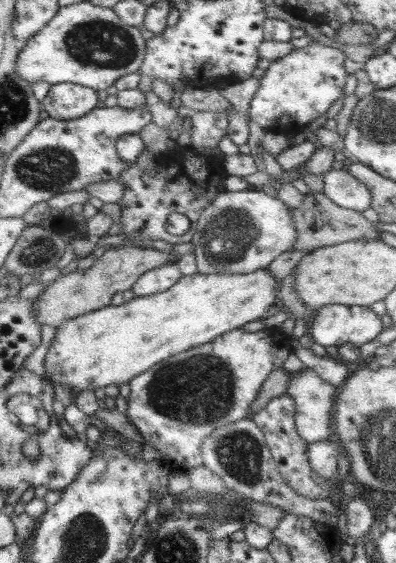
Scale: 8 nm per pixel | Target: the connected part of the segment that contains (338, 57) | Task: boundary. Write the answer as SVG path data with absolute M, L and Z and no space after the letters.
M316 42L275 59L259 79L259 89L251 99L251 121L275 134L286 137L298 134L344 96L343 87L348 75L344 68L345 59L341 51Z

